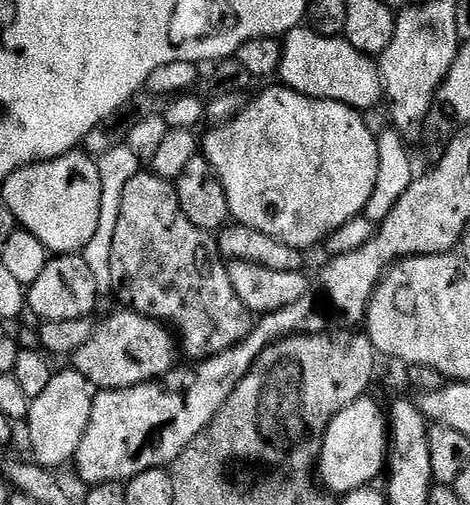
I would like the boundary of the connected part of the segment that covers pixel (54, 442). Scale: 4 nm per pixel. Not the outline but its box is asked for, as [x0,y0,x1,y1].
[26,367,94,470]

